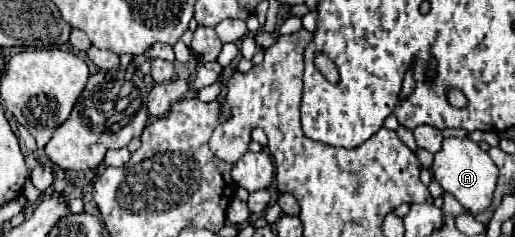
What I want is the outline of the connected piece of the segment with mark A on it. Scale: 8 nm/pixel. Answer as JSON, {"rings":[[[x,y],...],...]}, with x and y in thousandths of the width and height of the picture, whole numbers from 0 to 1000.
{"rings":[[[874,578],[874,586],[862,586],[858,629],[843,646],[839,738],[858,781],[858,797],[882,823],[913,899],[932,899],[955,848],[955,814],[959,814],[963,755],[967,755],[967,713],[959,679],[948,662],[948,646],[928,620],[928,603],[913,595],[909,578],[905,586]]]}

